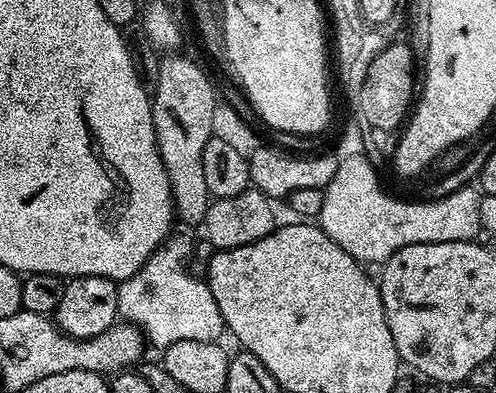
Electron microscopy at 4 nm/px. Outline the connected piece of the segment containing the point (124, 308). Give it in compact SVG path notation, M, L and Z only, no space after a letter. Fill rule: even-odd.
M173 234L134 273L134 277L118 283L118 316L135 323L144 333L145 340L157 349L174 345L178 341L206 341L215 343L225 334L218 301L210 293L207 282L188 272L188 254L192 243L184 235Z

